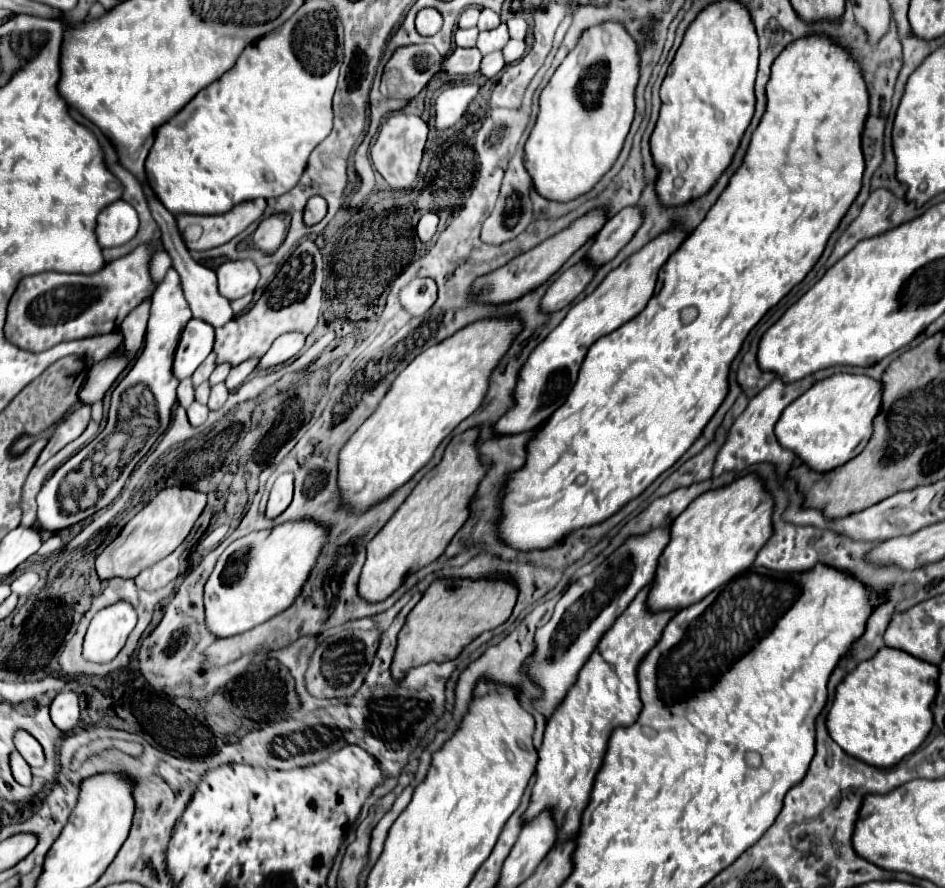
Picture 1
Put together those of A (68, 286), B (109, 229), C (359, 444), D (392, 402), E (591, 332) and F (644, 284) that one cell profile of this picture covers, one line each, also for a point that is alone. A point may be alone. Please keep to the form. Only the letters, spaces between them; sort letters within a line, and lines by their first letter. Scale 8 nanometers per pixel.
A
B
C D
E F

